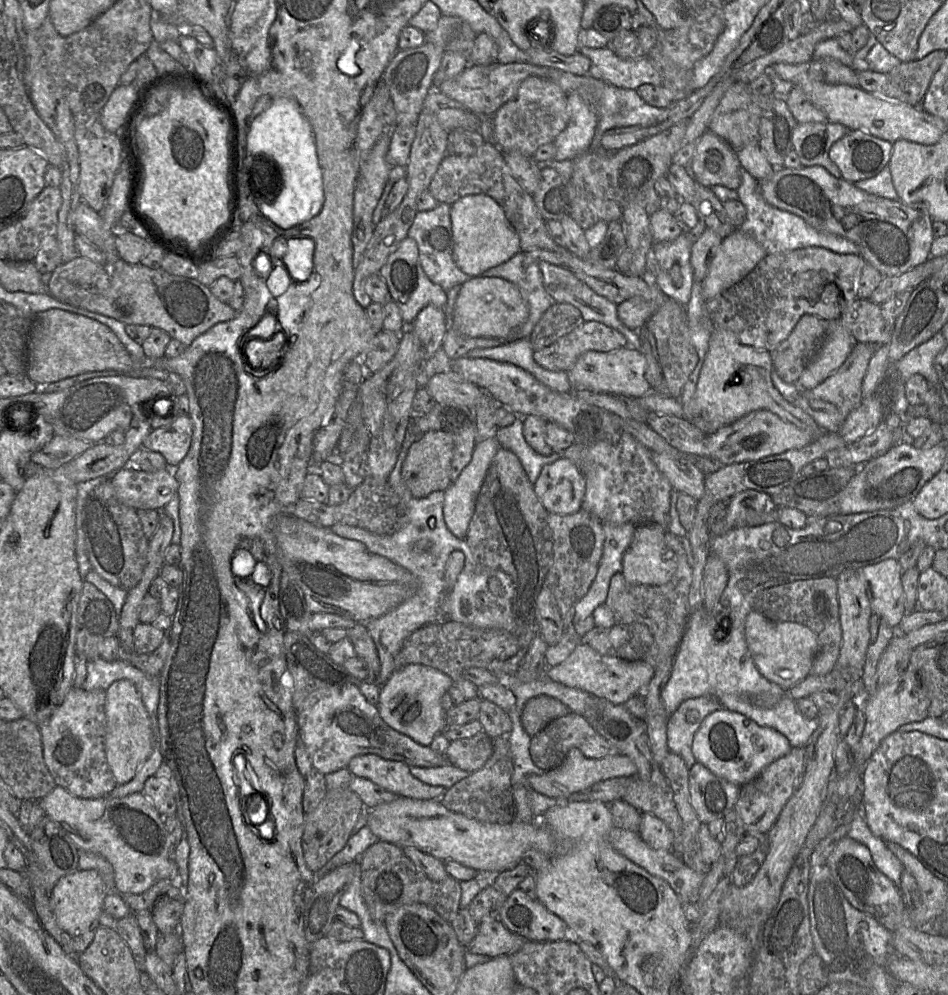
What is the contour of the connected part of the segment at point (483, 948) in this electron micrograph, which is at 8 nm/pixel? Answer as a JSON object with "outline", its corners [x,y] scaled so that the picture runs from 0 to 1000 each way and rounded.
{"outline":[[[511,925],[504,928],[503,939],[492,954],[517,962],[538,961],[547,956],[555,947],[553,942],[539,937],[527,925]]]}

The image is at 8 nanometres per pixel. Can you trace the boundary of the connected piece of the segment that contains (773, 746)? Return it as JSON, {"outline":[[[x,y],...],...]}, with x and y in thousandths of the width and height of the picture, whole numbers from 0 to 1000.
{"outline":[[[766,712],[747,719],[733,737],[730,757],[734,764],[753,779],[783,790],[811,768],[830,759],[835,753],[831,743],[820,734],[804,731],[787,720]]]}

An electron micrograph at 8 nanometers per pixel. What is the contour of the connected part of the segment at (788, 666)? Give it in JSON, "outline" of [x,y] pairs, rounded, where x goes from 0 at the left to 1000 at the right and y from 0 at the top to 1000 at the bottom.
{"outline":[[[793,613],[787,620],[786,641],[803,678],[825,692],[832,693],[855,677],[863,642],[853,631],[836,625],[815,625]]]}

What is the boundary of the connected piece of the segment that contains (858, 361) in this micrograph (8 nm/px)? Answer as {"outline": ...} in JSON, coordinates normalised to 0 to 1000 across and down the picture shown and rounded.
{"outline":[[[904,345],[883,373],[863,388],[849,393],[859,400],[879,405],[895,417],[910,402],[910,382],[924,348]]]}

